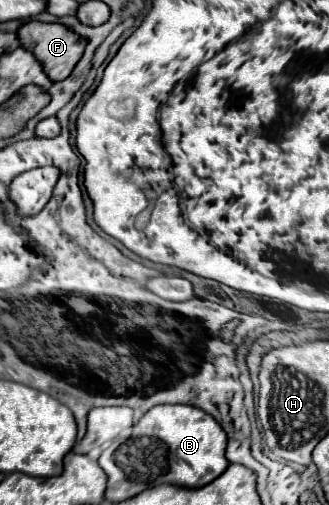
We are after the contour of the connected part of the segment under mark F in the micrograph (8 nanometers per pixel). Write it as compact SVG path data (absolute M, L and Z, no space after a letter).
M29 21L19 29L21 45L31 51L43 65L51 81L63 81L71 75L81 59L87 39L73 33L61 23Z

